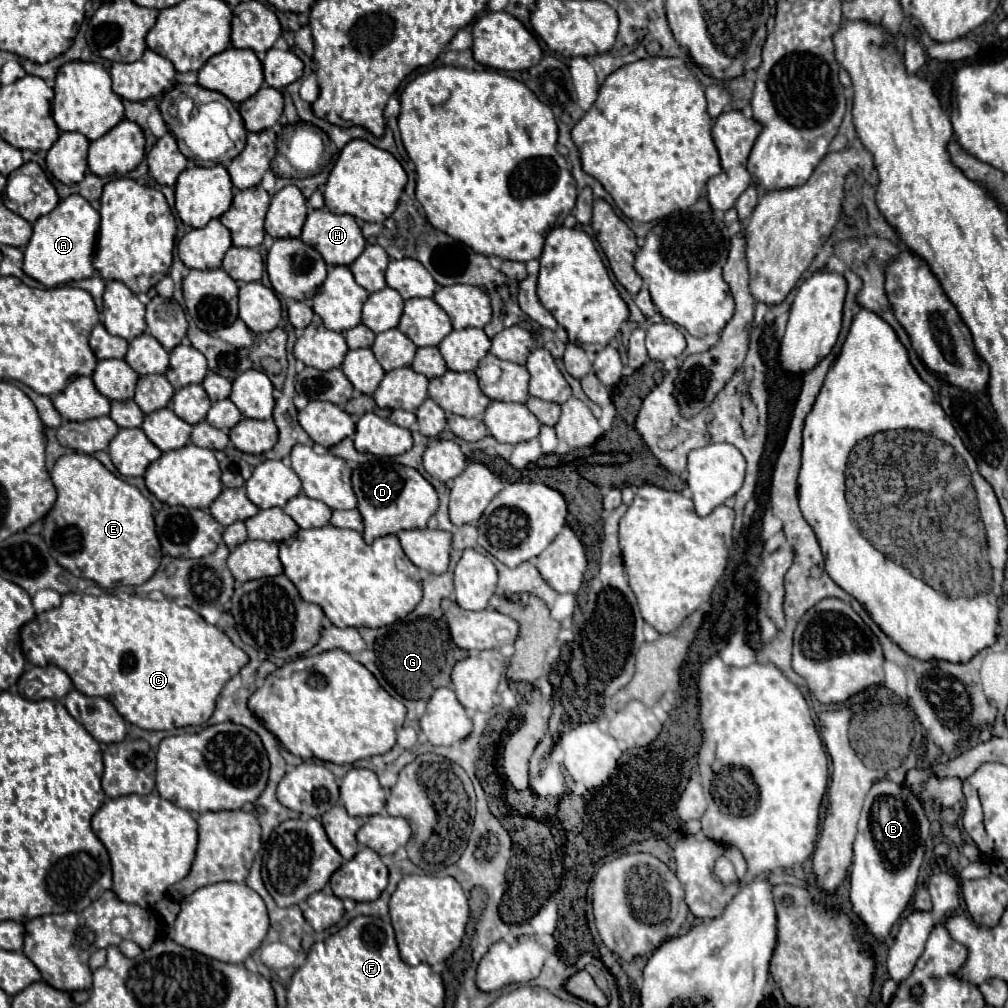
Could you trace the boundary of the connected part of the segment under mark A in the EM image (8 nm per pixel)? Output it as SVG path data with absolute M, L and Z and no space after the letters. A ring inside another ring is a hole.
M70 195L62 199L54 211L42 215L34 223L32 239L24 251L24 273L46 287L56 287L92 277L92 253L98 237L98 227L100 213L92 209L92 205L84 197Z

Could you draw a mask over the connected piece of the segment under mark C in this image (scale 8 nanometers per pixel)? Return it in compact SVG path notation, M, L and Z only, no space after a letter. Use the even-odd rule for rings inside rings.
M89 583L91 592L62 595L58 607L20 629L24 657L32 665L60 667L80 693L110 699L116 711L140 729L170 731L206 723L224 683L248 663L248 655L218 631L214 607L196 609L186 597L177 602L177 597L159 591L144 593L140 585L107 590Z

